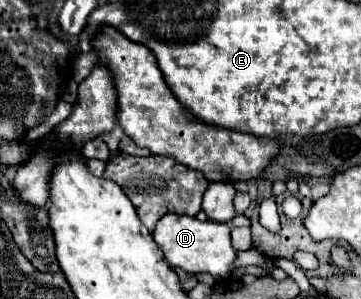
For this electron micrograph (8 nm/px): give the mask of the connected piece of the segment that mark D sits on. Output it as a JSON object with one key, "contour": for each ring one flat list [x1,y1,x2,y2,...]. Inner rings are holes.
{"contour":[[163,216,153,228,153,240,161,246,165,260,171,268,183,268,189,274,209,272,215,280,227,280,231,274,231,264,235,262,235,248,231,246,229,224,197,220,189,216]]}

